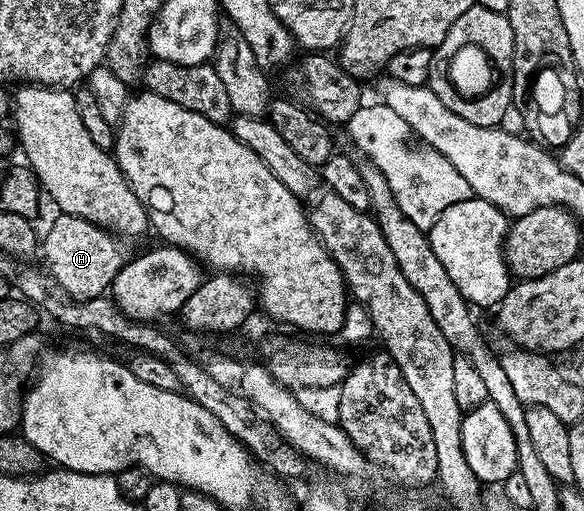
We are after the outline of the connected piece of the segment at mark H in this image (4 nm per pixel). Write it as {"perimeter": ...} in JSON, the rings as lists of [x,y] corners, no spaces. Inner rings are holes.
{"perimeter":[[[63,213],[42,235],[42,255],[52,282],[56,283],[72,299],[99,299],[111,288],[114,277],[124,266],[125,256],[120,256],[120,247],[115,238],[104,228]]]}

